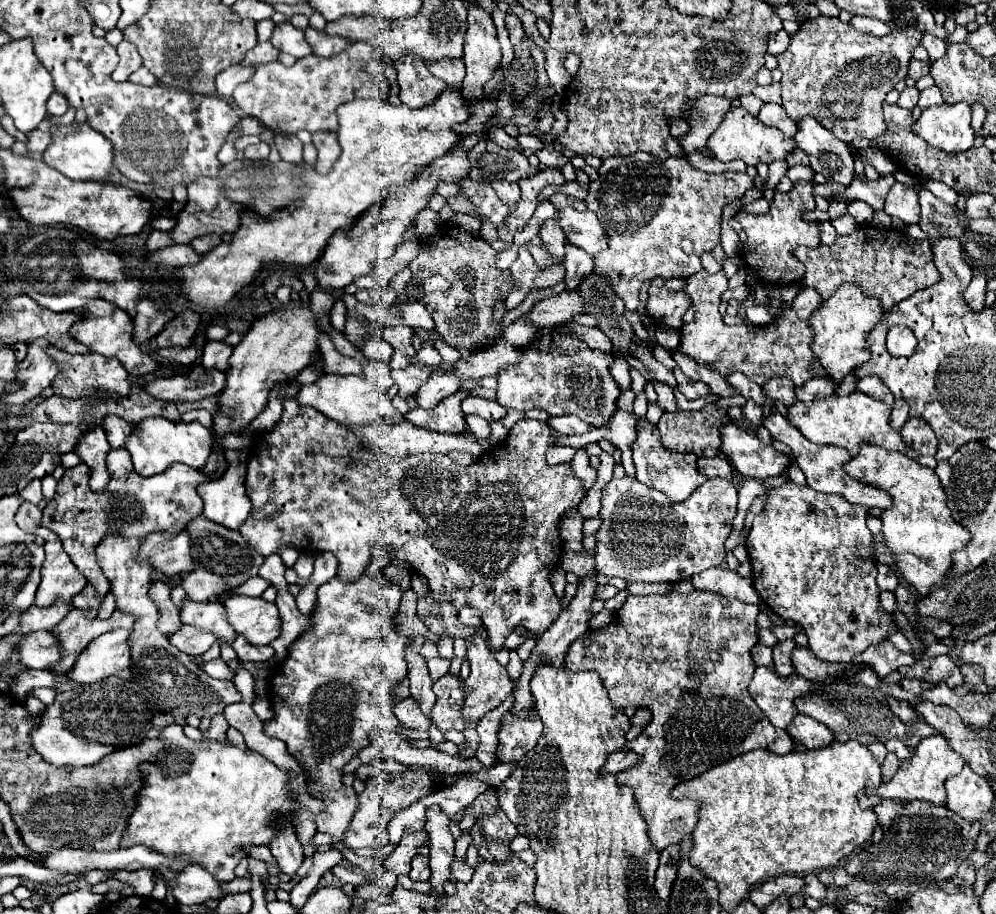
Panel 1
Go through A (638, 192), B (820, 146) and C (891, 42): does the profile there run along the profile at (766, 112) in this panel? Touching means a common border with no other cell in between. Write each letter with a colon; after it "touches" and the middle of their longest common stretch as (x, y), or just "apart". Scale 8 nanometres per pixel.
A: apart
B: touches (796, 130)
C: touches (787, 113)

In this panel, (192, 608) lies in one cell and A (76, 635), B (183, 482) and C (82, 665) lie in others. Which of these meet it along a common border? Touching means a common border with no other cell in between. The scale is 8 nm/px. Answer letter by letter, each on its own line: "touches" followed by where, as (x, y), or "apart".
A: apart
B: apart
C: apart

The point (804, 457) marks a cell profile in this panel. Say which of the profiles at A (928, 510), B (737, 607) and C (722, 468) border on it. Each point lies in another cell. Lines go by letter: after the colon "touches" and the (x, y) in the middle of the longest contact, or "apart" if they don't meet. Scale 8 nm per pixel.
A: touches (869, 483)
B: apart
C: apart

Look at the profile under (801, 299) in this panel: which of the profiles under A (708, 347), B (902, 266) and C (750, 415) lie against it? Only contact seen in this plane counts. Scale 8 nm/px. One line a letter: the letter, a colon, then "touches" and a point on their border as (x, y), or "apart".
A: touches (797, 315)
B: touches (815, 290)
C: apart

